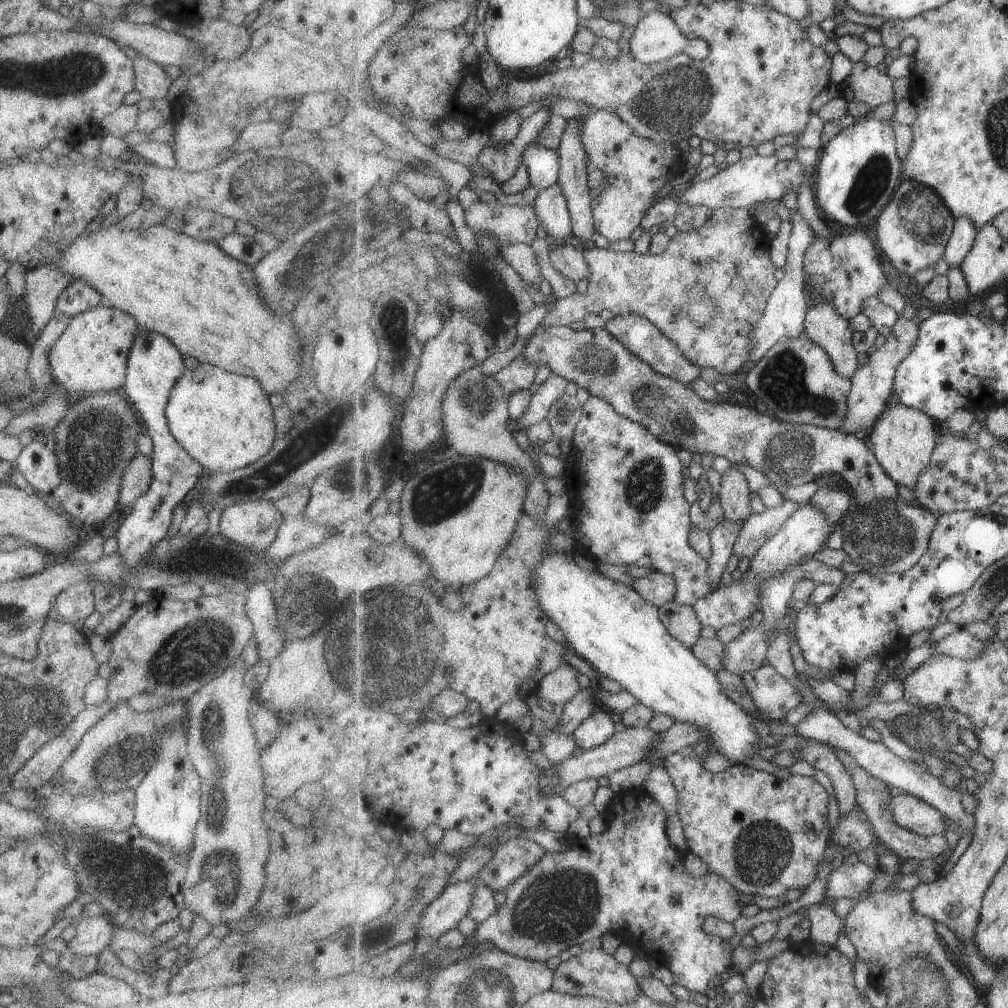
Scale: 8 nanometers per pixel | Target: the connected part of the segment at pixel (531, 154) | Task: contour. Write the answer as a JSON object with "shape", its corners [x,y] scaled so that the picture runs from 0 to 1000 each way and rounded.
{"shape":[[[528,142],[518,154],[518,161],[525,167],[526,181],[533,188],[543,188],[556,177],[556,151]]]}

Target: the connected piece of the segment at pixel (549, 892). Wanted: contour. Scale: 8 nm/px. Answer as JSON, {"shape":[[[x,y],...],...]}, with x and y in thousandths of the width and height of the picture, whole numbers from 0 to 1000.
{"shape":[[[636,788],[620,790],[618,796],[608,796],[604,823],[595,827],[585,827],[581,831],[566,830],[563,842],[560,845],[543,845],[541,851],[529,863],[519,867],[501,885],[502,894],[484,913],[475,917],[473,924],[463,933],[478,936],[487,935],[494,942],[509,948],[525,952],[543,954],[549,948],[555,949],[559,942],[566,938],[595,932],[598,927],[607,924],[610,927],[642,928],[652,919],[652,927],[658,929],[658,940],[646,942],[648,946],[656,944],[662,948],[664,960],[672,977],[685,984],[706,988],[709,976],[715,966],[723,964],[728,948],[723,932],[699,927],[697,917],[703,909],[709,909],[726,916],[735,909],[737,898],[733,895],[736,888],[727,875],[709,865],[703,864],[697,870],[688,870],[682,865],[678,845],[666,835],[662,837],[662,812],[660,802],[647,790]]]}

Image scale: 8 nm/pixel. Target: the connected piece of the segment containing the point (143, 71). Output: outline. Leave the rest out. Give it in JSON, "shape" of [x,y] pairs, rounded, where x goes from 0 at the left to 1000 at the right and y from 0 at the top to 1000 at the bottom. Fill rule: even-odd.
{"shape":[[[135,55],[131,61],[133,70],[133,89],[136,89],[140,97],[152,100],[164,97],[170,79],[164,69],[150,60]]]}

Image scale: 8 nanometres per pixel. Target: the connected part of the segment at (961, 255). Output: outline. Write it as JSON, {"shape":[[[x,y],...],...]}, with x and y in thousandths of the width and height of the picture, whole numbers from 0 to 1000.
{"shape":[[[949,216],[947,220],[947,228],[943,232],[943,240],[939,242],[939,248],[937,256],[942,266],[949,266],[957,260],[957,256],[961,254],[961,250],[965,247],[968,235],[972,228],[969,224],[965,224],[963,216]]]}

